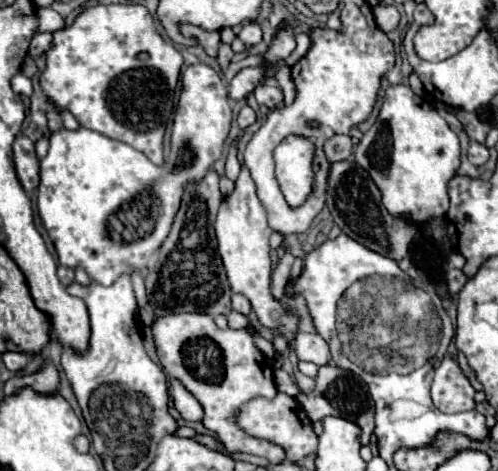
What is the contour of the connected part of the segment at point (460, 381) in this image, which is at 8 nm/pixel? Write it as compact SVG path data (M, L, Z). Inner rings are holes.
M445 357L437 367L431 397L435 407L443 413L461 413L475 409L475 389L463 375L457 361L453 361L451 357Z

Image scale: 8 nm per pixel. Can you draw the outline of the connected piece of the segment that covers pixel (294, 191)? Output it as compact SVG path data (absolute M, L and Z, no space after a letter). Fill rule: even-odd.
M291 135L283 143L279 143L273 155L277 163L277 181L287 195L287 203L291 207L299 207L303 204L303 199L311 193L313 185L313 143L309 139Z

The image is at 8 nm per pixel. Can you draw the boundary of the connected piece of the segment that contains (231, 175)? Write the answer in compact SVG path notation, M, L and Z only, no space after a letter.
M234 139L229 144L229 152L225 163L225 175L232 181L236 181L241 171L242 165L239 164L237 155L237 140Z

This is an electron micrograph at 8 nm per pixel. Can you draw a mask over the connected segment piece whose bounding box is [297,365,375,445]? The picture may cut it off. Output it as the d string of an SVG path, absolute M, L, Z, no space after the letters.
M323 365L319 367L319 373L315 377L317 385L313 389L311 395L303 395L299 393L297 395L297 401L303 405L307 417L311 421L321 421L323 417L327 415L335 415L335 417L345 417L345 419L351 419L355 423L359 423L361 427L361 445L369 445L369 437L373 433L373 413L375 413L375 403L369 395L369 389L367 385L363 383L363 379L359 379L357 375L353 375L351 371L345 371L341 367L335 367L335 365Z

